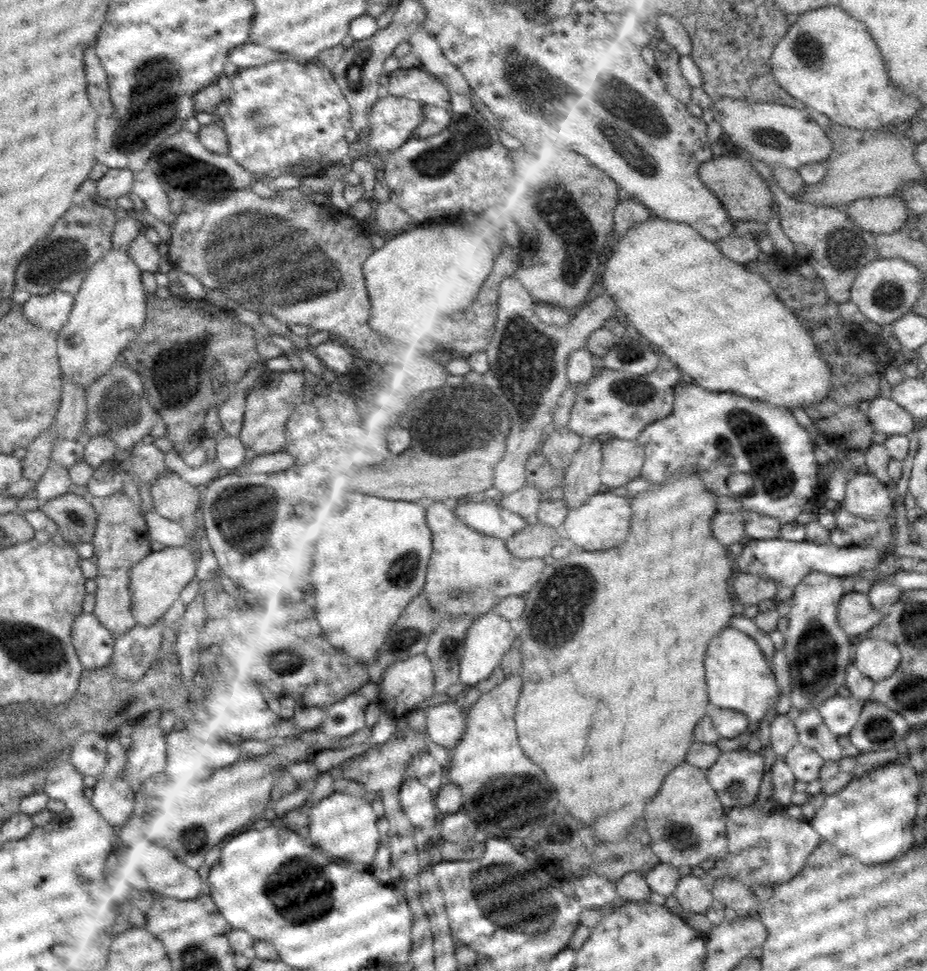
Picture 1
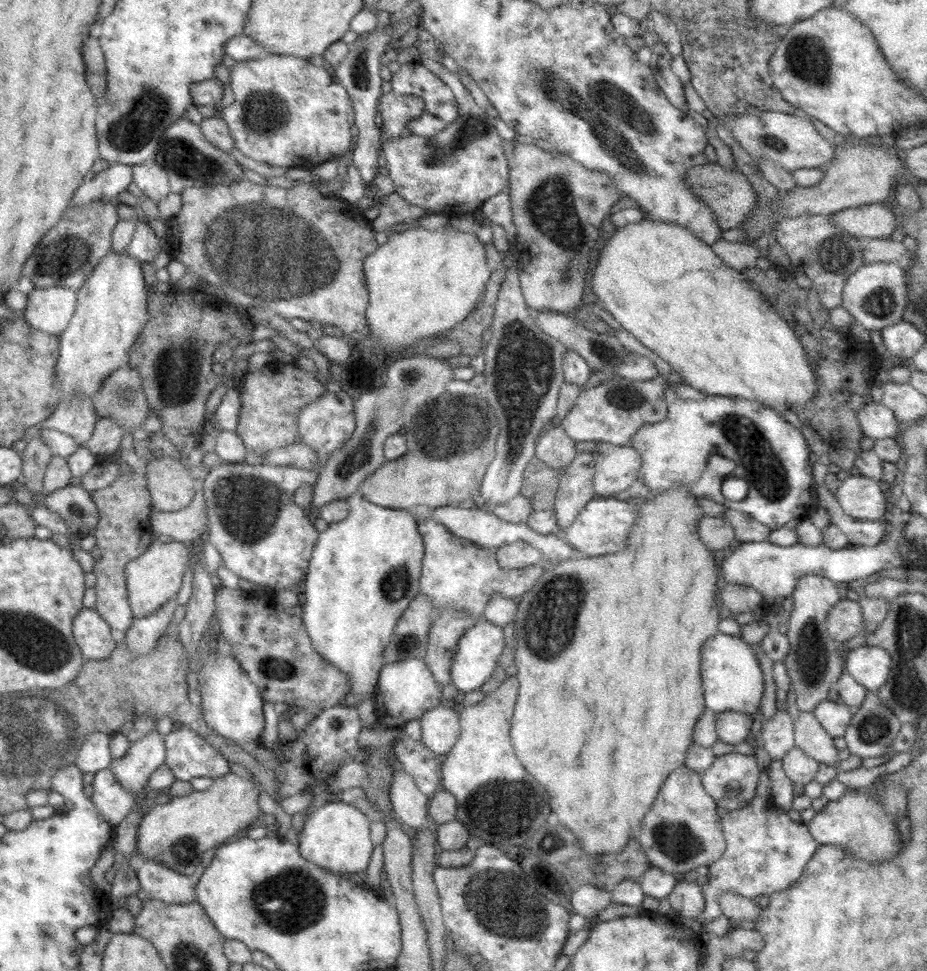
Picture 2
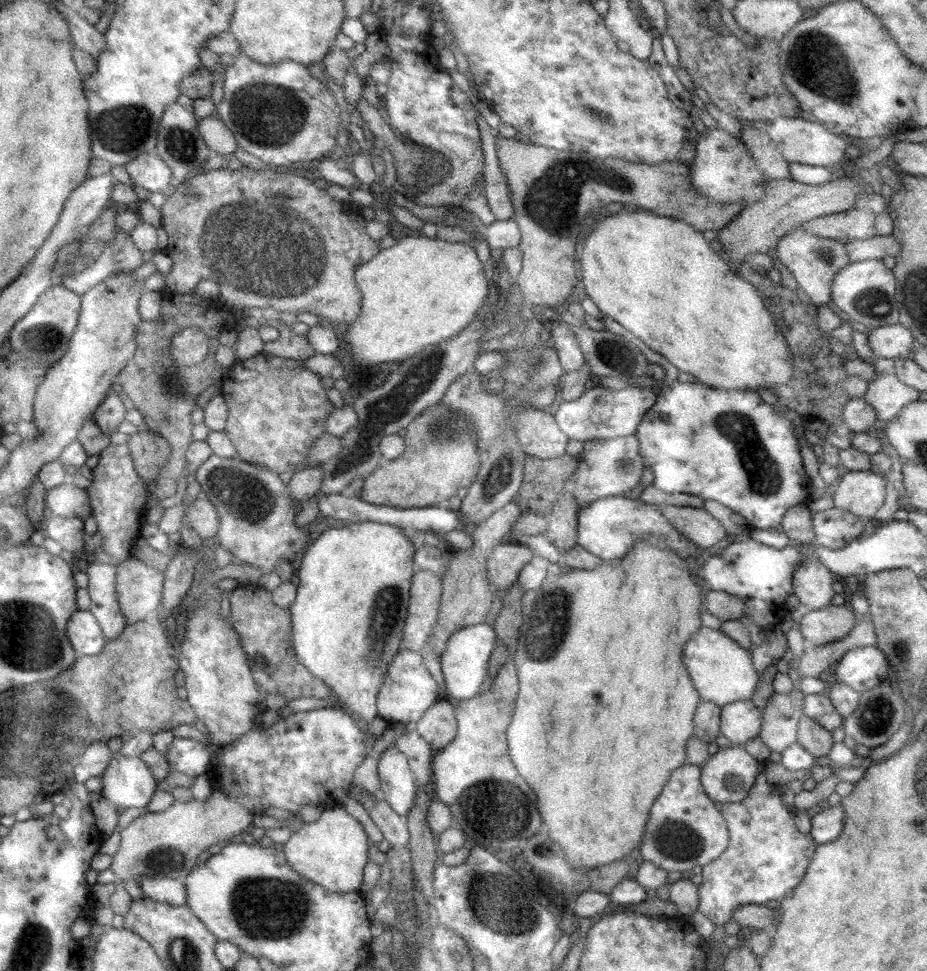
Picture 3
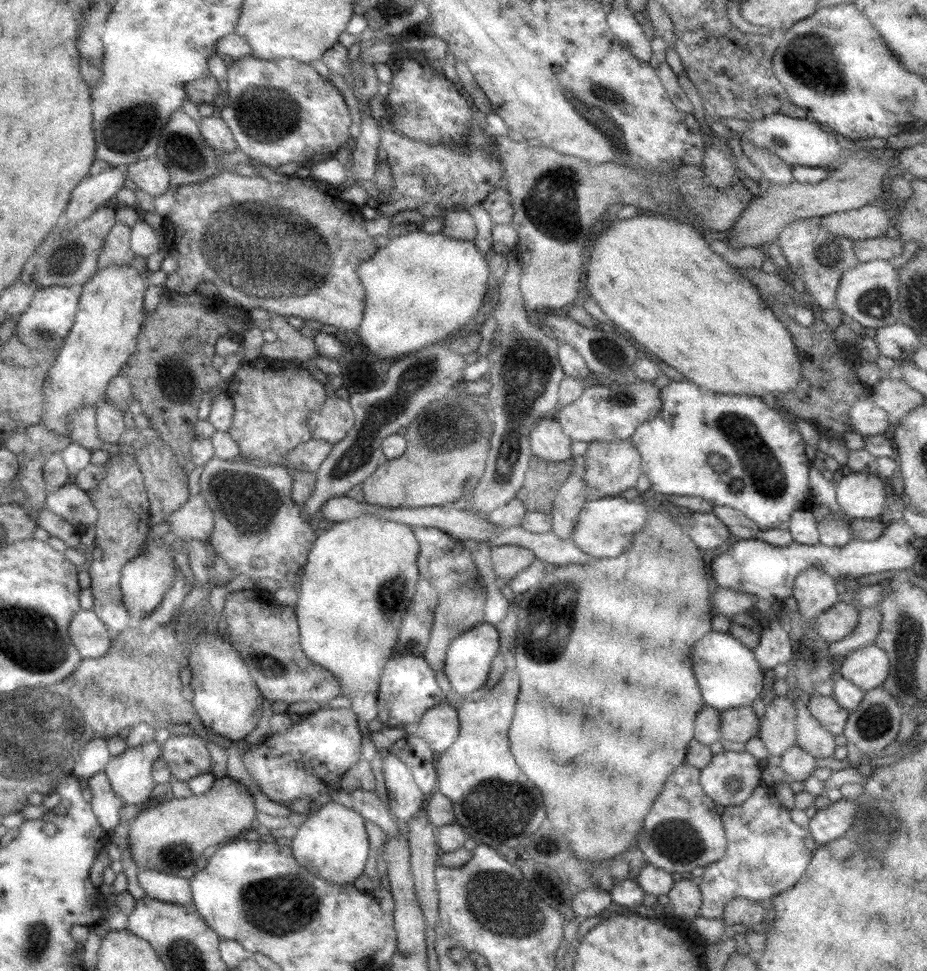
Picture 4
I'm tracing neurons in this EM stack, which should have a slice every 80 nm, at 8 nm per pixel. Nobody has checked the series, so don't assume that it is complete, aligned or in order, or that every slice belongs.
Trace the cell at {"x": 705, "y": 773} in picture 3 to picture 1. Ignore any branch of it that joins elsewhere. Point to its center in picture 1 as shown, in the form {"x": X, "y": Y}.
{"x": 737, "y": 776}

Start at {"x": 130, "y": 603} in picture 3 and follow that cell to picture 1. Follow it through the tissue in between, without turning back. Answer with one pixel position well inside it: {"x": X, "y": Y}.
{"x": 156, "y": 583}

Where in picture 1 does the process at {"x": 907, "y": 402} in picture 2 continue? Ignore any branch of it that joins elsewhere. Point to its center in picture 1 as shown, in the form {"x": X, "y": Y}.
{"x": 913, "y": 395}

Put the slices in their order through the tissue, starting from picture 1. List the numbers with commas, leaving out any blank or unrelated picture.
1, 2, 4, 3

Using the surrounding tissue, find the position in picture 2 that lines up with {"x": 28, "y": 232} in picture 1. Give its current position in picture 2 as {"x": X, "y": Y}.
{"x": 32, "y": 226}

